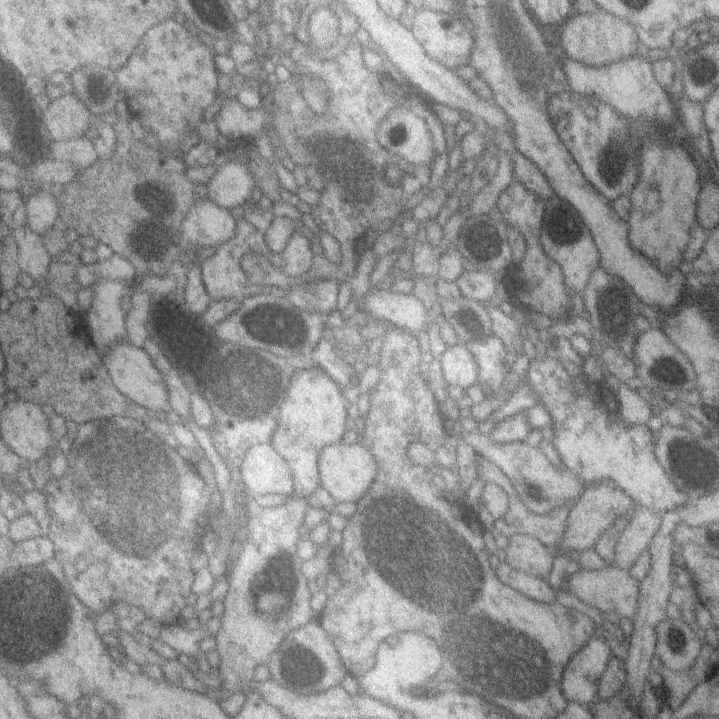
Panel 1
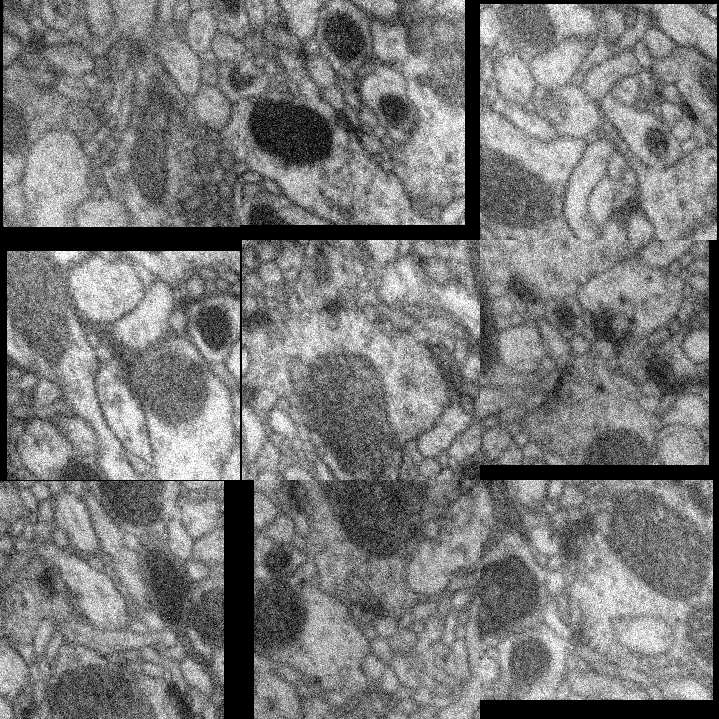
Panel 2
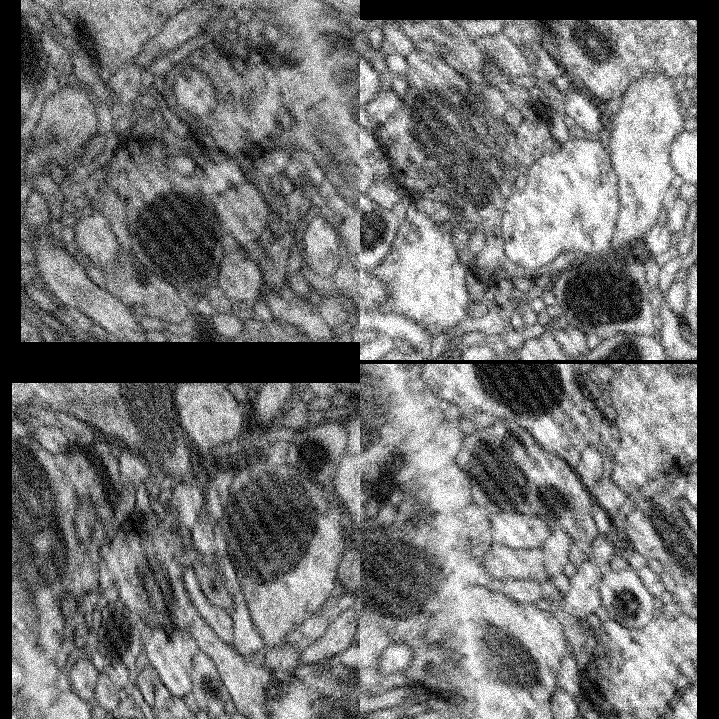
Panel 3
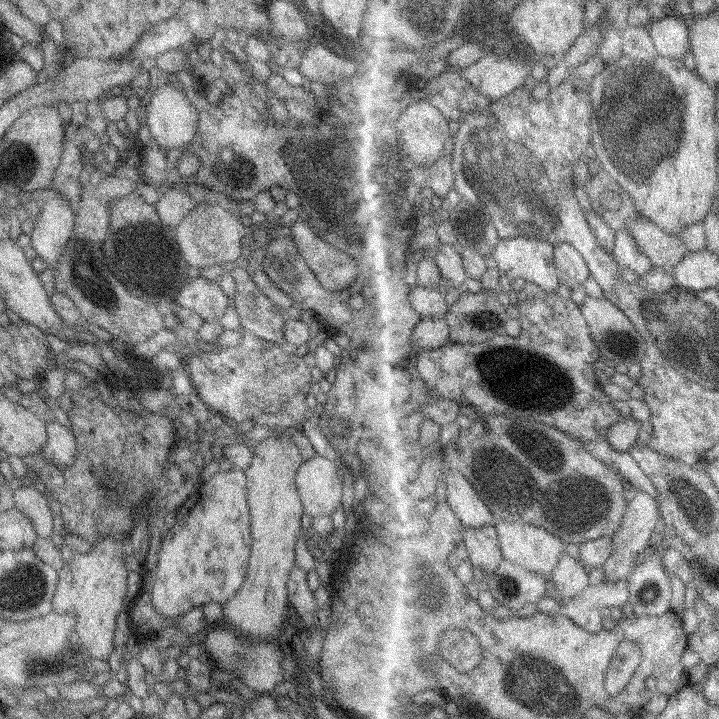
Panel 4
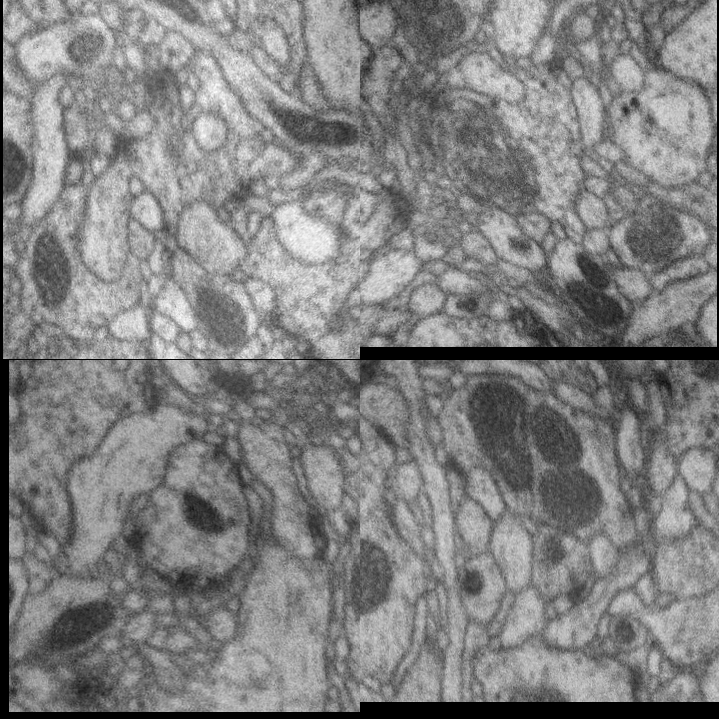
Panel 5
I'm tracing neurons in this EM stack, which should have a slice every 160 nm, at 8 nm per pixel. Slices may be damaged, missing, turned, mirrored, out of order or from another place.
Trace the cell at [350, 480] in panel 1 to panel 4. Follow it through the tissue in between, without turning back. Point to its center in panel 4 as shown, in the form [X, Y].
[322, 486]

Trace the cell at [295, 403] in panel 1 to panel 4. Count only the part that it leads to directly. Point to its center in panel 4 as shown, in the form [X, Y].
[271, 479]

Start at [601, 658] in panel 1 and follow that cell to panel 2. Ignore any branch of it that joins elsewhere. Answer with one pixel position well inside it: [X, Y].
[594, 168]

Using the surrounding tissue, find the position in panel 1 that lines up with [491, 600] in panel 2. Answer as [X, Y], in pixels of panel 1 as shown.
[258, 620]

